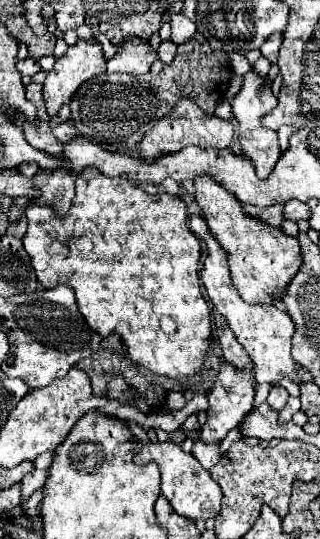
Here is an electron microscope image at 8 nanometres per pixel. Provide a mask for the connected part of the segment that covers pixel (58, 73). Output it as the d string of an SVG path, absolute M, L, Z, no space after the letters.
M80 40L76 46L70 46L66 50L66 54L56 60L54 68L46 74L46 80L42 82L42 94L44 94L44 102L46 102L46 108L48 108L48 114L56 116L58 110L72 100L74 92L86 80L90 80L92 76L98 76L102 72L106 72L106 60L102 56L102 46L98 42L84 42L84 40Z

